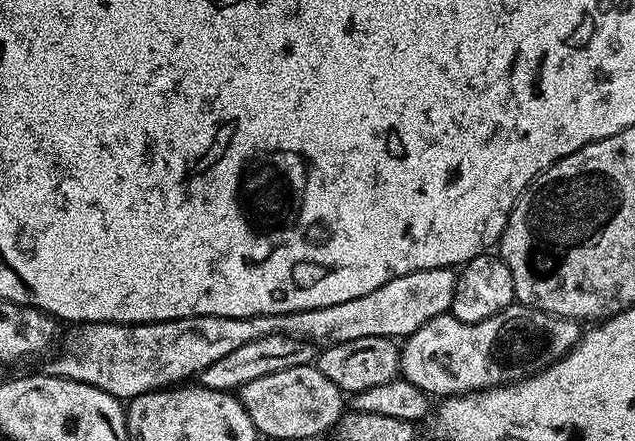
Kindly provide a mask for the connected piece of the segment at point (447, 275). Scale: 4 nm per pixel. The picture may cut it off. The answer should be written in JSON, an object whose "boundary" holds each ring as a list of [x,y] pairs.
{"boundary":[[[449,267],[424,269],[396,277],[380,285],[380,289],[372,289],[372,293],[364,293],[364,297],[356,297],[340,305],[328,305],[320,309],[283,315],[254,315],[251,319],[193,315],[187,319],[176,319],[173,323],[79,323],[69,328],[66,340],[65,335],[61,340],[60,350],[57,352],[58,360],[55,361],[52,371],[55,375],[61,375],[63,379],[80,381],[84,385],[104,389],[104,393],[112,393],[112,397],[129,401],[149,391],[168,389],[173,385],[193,380],[204,369],[208,369],[208,365],[220,361],[220,357],[240,349],[240,345],[248,345],[248,341],[269,335],[287,335],[314,345],[356,341],[356,337],[388,337],[398,341],[416,333],[416,329],[424,325],[424,321],[432,321],[432,317],[440,317],[449,312],[457,280],[457,274]]]}

